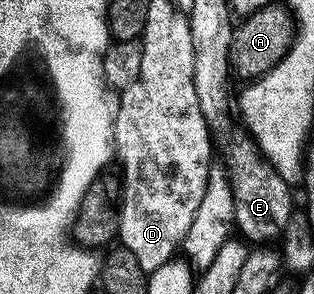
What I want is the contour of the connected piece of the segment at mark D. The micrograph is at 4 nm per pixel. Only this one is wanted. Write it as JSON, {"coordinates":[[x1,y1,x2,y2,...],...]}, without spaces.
{"coordinates":[[149,16,149,48,147,59,141,71,137,83,133,84,132,89,125,95,122,110,113,119,113,146,115,149,116,163,121,163,121,172,125,175,125,181,121,184,121,196,119,192,119,215,117,231,119,240,127,250,135,254,137,262,146,273,159,270,171,259,174,259,176,250,184,241,187,230,191,230,191,222,195,222,195,210,199,210,199,202,203,202,203,194,207,190,207,178,209,169,214,163,213,144,209,141,209,131,211,125,203,118,203,110,199,110,199,94,195,92,195,78,193,77,193,43,191,42,191,32,185,32,185,28,153,28,153,16]]}

